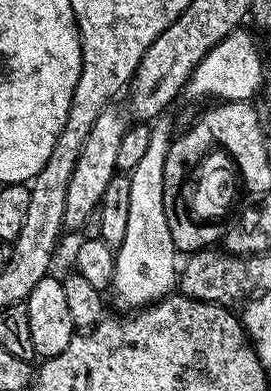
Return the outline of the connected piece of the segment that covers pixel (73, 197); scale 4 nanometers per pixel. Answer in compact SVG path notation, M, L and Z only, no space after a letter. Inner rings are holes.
M116 108L104 110L95 120L91 133L83 143L79 160L75 160L75 172L71 172L71 184L67 184L67 208L63 212L66 231L80 231L84 227L87 216L91 216L91 212L95 212L100 207L103 192L107 192L107 184L111 184L113 175L118 173L119 144L127 129L126 115L122 114Z

